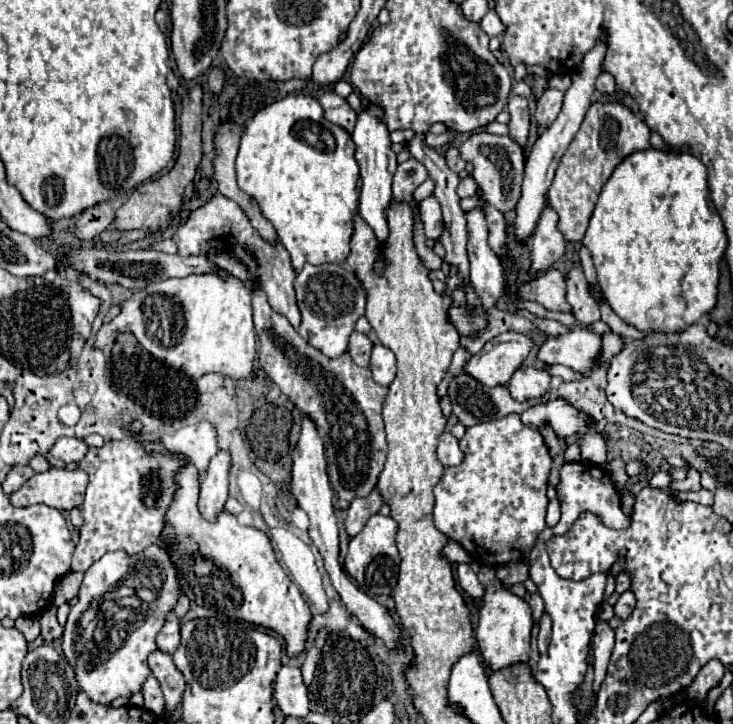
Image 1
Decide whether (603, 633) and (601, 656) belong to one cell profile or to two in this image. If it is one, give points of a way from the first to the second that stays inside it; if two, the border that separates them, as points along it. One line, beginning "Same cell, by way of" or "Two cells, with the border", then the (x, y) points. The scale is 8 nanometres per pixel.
Same cell, by way of (603, 645)

